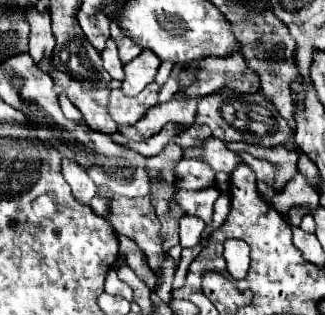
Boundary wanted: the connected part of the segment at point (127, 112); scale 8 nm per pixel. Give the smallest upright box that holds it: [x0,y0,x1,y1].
[108,82,160,126]

